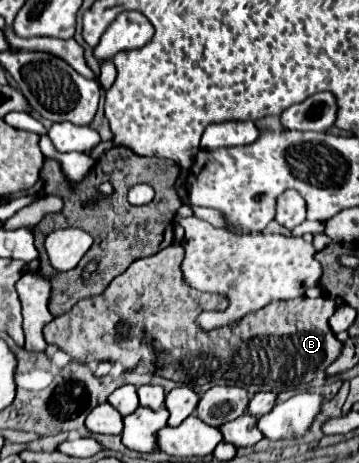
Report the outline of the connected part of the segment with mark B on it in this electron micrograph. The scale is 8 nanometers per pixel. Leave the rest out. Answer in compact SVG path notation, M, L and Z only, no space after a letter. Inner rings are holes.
M172 244L162 252L136 260L124 274L116 276L110 286L92 298L84 298L74 304L74 308L54 318L44 326L44 340L48 344L58 346L66 354L70 354L76 362L120 362L126 370L134 370L144 366L148 372L158 374L162 378L180 382L180 384L220 384L220 386L262 386L270 392L286 390L286 374L288 374L288 390L302 388L302 384L310 384L318 372L326 370L342 350L342 342L330 330L328 318L334 314L336 304L332 298L294 298L270 302L264 308L214 330L202 330L196 326L196 316L206 310L228 308L228 298L222 294L206 294L198 292L190 284L184 282L180 264L184 260L184 248L180 244Z

